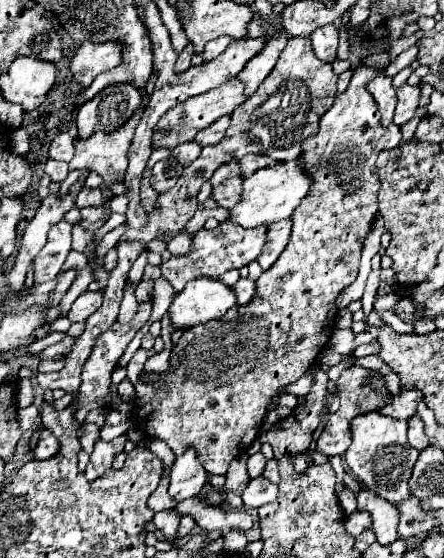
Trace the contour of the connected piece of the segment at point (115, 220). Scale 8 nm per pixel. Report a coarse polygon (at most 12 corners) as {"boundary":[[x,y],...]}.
{"boundary":[[117,213],[95,233],[93,243],[97,244],[107,231],[125,225],[125,215]]}

